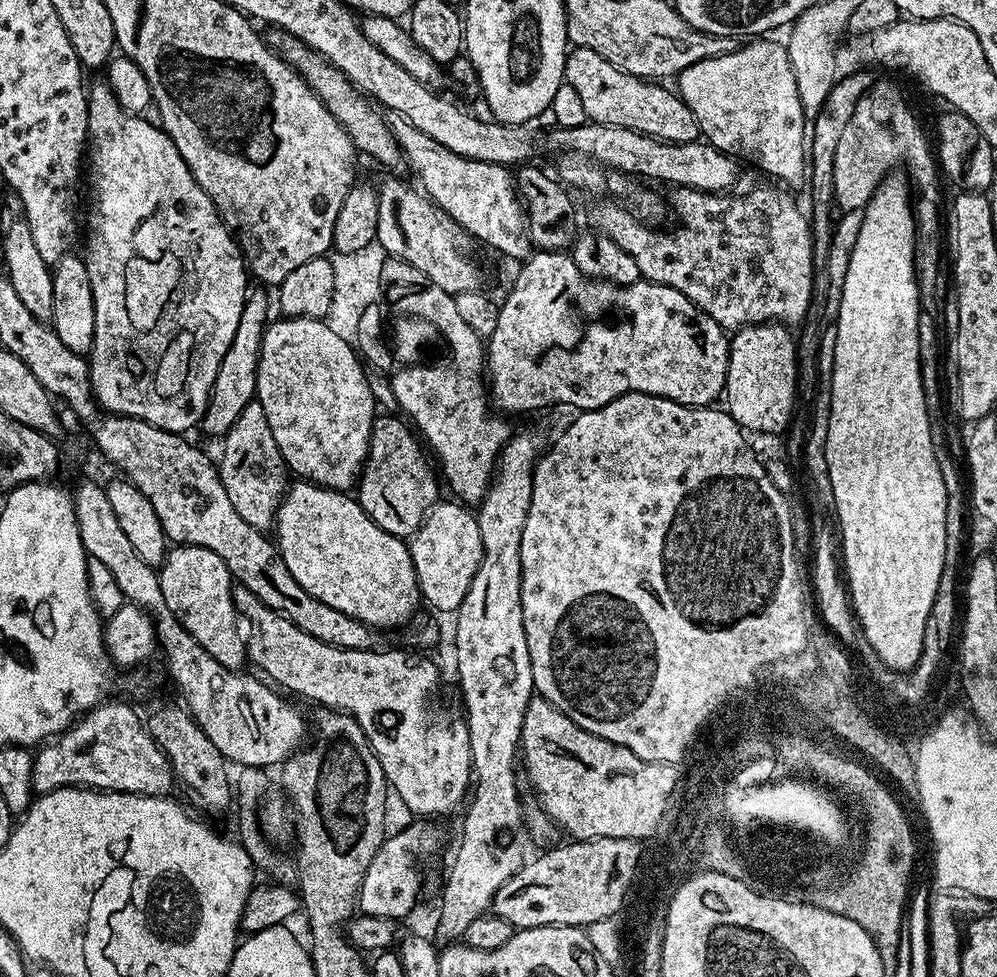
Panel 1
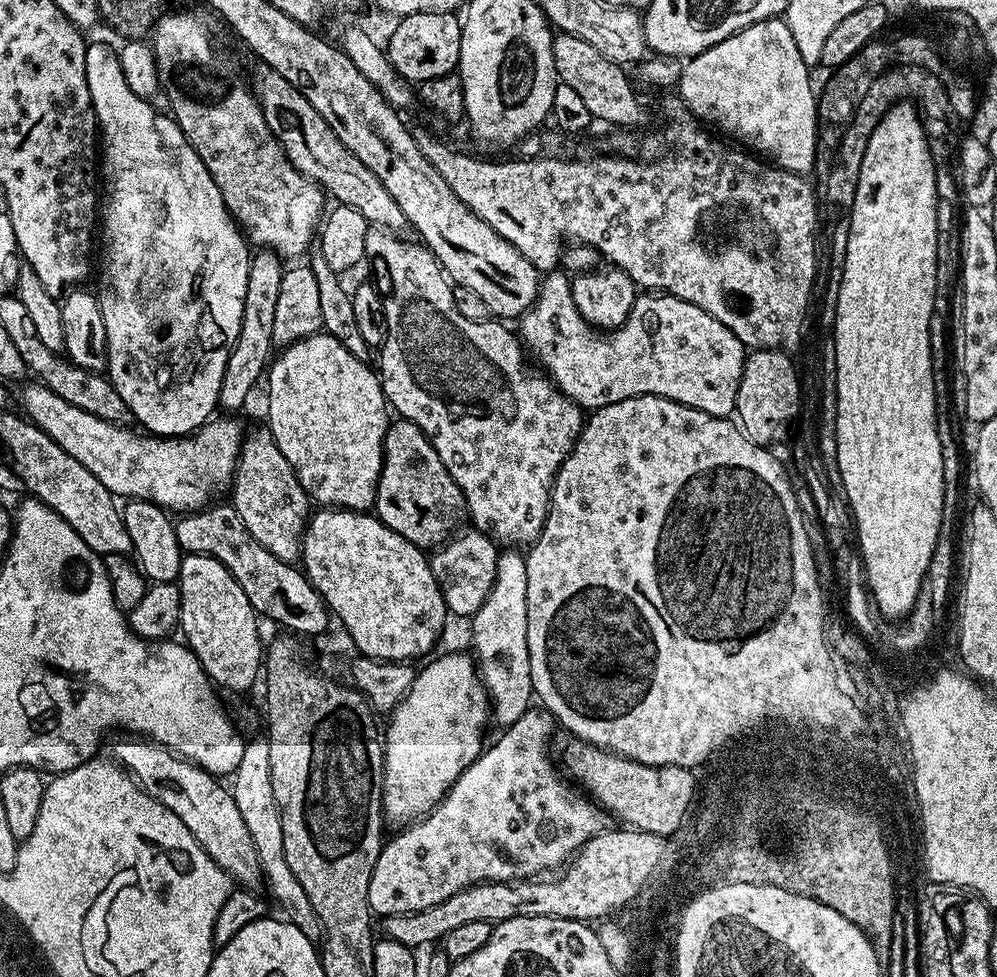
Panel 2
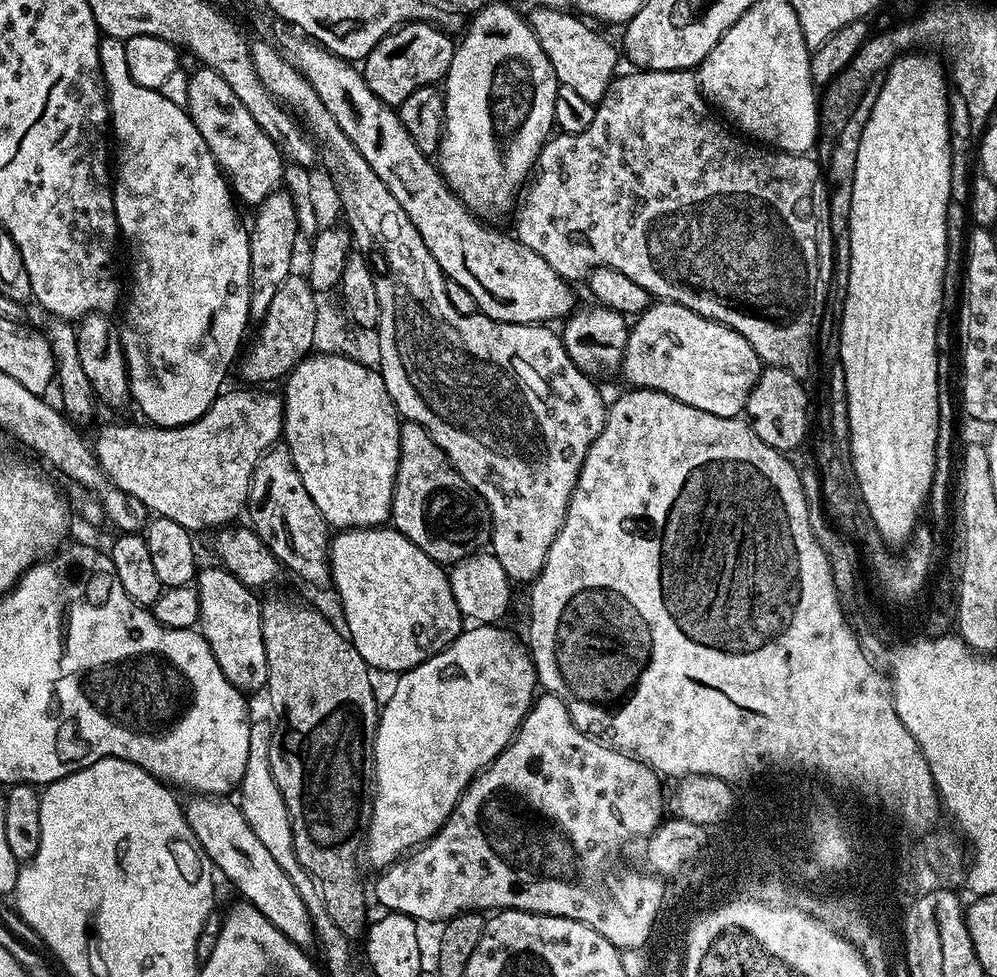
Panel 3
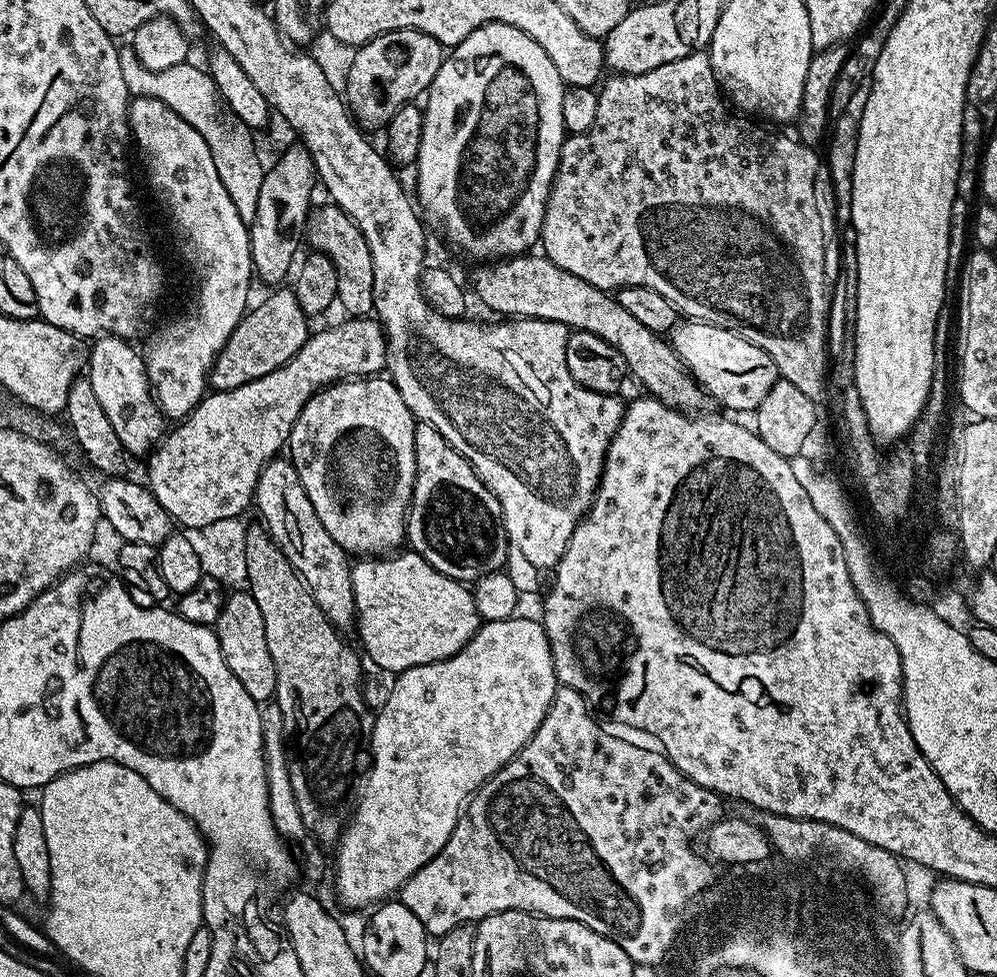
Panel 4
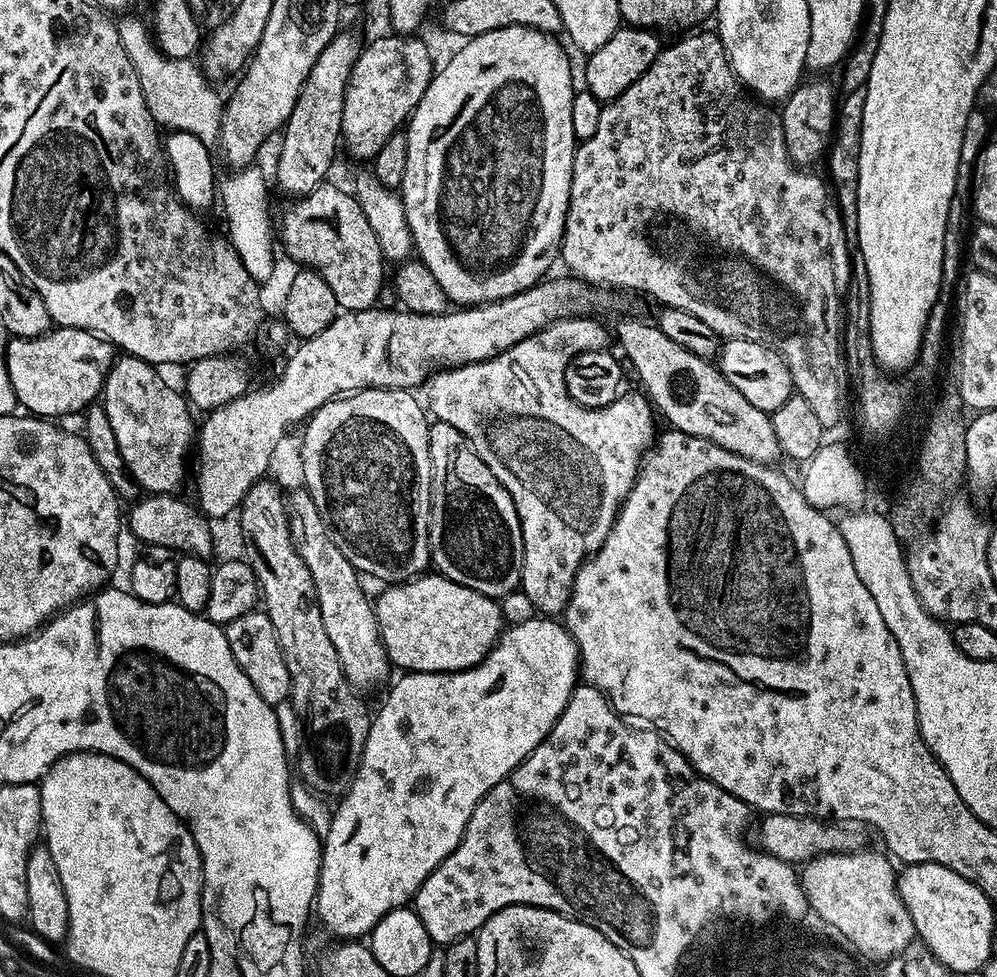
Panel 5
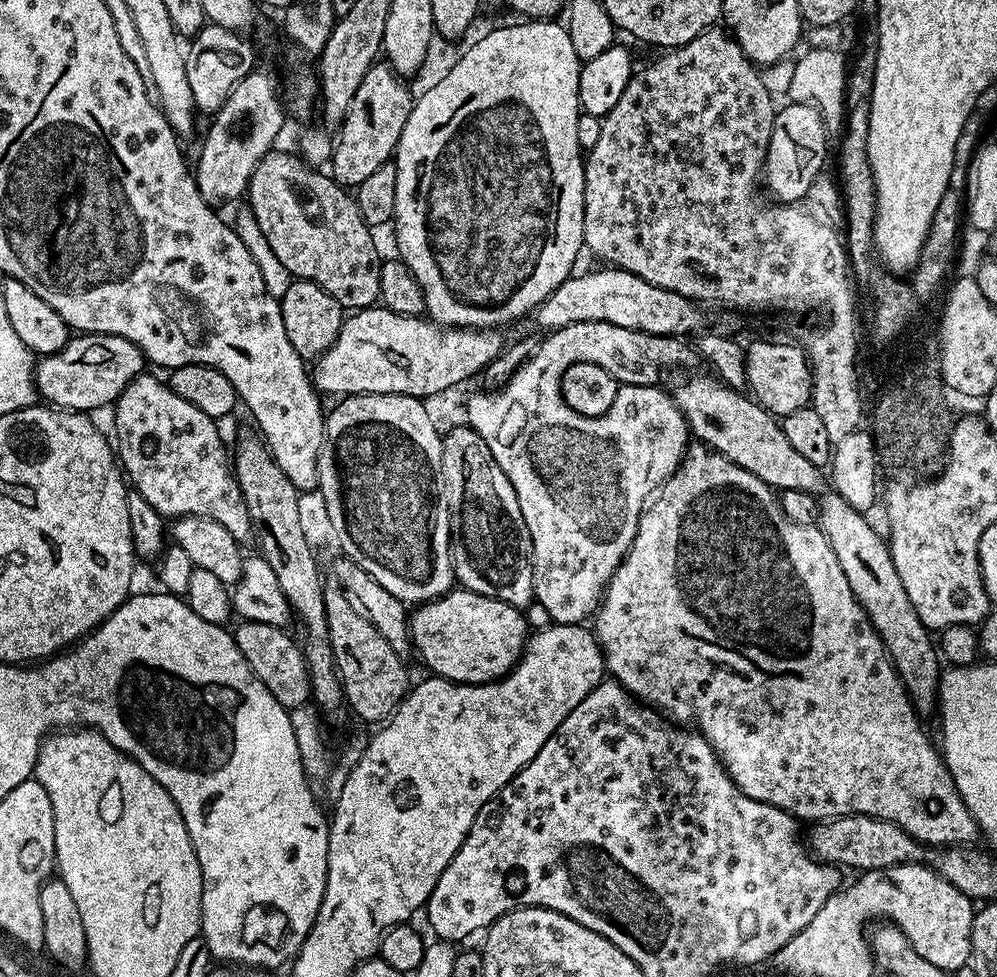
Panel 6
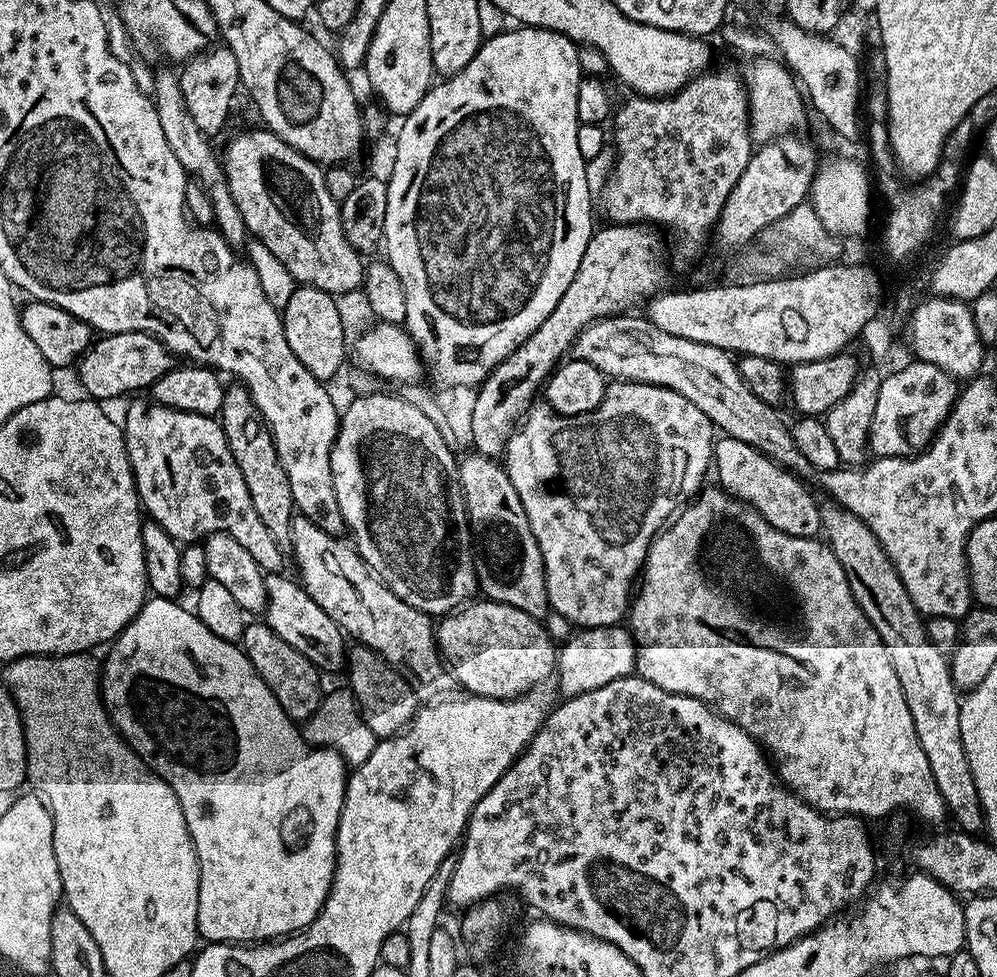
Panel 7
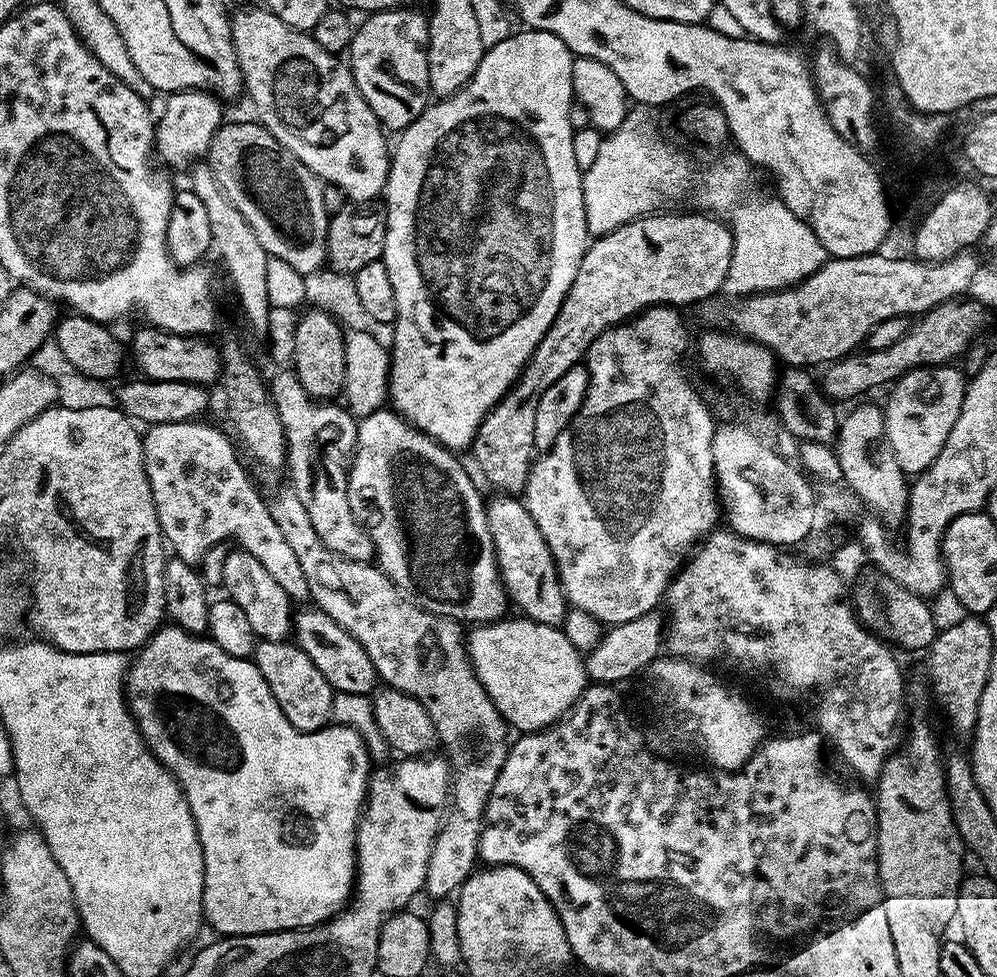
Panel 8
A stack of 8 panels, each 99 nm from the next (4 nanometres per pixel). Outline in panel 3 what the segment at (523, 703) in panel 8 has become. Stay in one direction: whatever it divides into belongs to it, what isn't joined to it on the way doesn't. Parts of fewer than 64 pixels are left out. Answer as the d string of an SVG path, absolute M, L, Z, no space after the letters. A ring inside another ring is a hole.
M394 526L337 531L328 545L328 571L331 587L336 587L336 596L344 611L343 627L346 635L354 650L362 654L369 669L377 673L409 672L454 642L454 638L462 631L462 617L458 602L454 602L454 594L450 590L448 572L418 546L414 546L414 542L410 542L410 538L403 536Z

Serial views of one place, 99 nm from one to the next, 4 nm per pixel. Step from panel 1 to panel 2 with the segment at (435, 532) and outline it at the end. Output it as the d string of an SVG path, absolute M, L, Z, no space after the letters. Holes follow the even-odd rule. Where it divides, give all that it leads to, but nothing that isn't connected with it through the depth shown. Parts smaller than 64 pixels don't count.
M464 530L439 545L431 553L430 559L434 578L442 590L442 598L446 602L449 613L453 617L471 618L475 616L494 586L494 574L498 566L496 541L482 532Z

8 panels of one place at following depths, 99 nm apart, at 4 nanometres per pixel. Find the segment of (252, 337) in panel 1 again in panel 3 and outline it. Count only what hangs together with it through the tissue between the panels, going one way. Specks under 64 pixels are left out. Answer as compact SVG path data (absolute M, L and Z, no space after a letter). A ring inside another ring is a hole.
M285 190L271 192L255 209L256 217L250 223L248 245L250 246L250 306L248 315L253 321L263 320L266 310L270 310L270 302L274 294L278 294L278 286L293 275L291 254L296 245L294 236L298 231L296 225L296 204L292 196Z

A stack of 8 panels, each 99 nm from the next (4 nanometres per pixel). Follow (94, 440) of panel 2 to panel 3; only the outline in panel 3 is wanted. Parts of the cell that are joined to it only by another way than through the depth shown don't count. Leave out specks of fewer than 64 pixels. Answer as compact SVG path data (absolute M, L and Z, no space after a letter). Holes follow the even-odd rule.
M248 390L252 392L228 392L217 396L216 401L206 410L206 414L202 414L202 418L198 418L193 424L183 424L177 428L158 428L148 422L139 422L140 424L108 424L96 436L94 441L94 453L96 461L100 463L100 469L104 471L114 486L118 486L118 490L122 490L126 494L130 494L134 498L138 498L138 502L142 502L149 513L157 516L165 516L174 522L178 522L178 526L188 529L193 534L199 534L203 528L219 529L221 526L227 525L236 515L245 511L248 502L248 487L252 481L252 475L256 469L256 463L263 458L265 452L273 447L281 439L284 431L284 402L279 395L271 396L268 390Z

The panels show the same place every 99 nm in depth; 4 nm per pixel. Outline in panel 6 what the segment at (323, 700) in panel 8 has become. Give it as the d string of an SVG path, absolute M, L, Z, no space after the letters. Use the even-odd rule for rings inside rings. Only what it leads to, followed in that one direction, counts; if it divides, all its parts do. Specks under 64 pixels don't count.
M245 620L234 628L236 645L242 650L242 658L250 666L250 670L264 683L266 690L278 698L283 708L294 709L309 703L312 694L312 679L308 677L308 667L304 661L304 649L287 635L283 628L275 628L266 622Z

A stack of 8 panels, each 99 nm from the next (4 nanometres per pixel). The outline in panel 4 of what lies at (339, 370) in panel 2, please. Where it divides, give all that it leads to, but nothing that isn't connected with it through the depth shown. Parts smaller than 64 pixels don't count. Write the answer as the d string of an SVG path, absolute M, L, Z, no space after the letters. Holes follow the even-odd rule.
M353 378L330 384L327 388L321 388L306 402L306 406L302 406L302 414L298 414L298 418L294 422L292 433L288 435L286 448L287 451L292 451L290 459L293 466L298 470L298 478L310 498L310 506L314 506L318 518L322 518L322 526L326 526L330 538L334 538L334 542L338 542L338 546L342 546L344 551L353 557L383 558L395 553L405 543L408 530L408 509L412 506L412 491L416 481L414 434L416 433L417 423L416 417L412 415L412 412L406 406L406 402L402 400L402 394L398 394L395 384L388 378Z

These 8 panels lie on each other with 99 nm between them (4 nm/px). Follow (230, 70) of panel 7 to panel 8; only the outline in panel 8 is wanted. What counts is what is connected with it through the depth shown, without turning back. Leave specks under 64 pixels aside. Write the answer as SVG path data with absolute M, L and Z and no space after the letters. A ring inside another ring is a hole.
M198 88L171 93L165 100L168 101L165 102L160 116L158 112L158 119L154 124L154 152L161 165L169 164L164 165L169 169L187 169L207 153L214 134L225 119L224 112L220 109L221 101L213 93Z

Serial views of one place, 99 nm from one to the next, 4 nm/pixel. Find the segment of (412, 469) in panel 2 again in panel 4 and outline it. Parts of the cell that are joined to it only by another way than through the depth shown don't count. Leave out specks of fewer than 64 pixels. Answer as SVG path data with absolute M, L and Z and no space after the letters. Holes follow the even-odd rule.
M417 423L414 450L416 481L406 533L411 551L426 558L434 570L461 582L475 582L501 571L508 563L510 549L496 495L480 481L472 463L458 454L434 426Z

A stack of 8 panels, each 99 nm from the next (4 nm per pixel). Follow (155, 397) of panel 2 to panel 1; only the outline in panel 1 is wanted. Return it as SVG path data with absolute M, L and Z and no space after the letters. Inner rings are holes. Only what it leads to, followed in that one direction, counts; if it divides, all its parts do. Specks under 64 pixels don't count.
M100 82L87 89L88 93L88 143L86 145L87 159L92 159L92 176L96 179L96 201L92 204L92 213L88 216L88 249L82 252L82 259L86 266L86 274L90 274L90 290L94 298L94 342L92 343L92 350L90 359L88 360L88 371L92 373L92 392L96 395L96 403L100 405L105 413L115 414L117 416L133 416L139 420L150 422L154 426L158 426L167 432L179 432L181 434L187 433L187 428L192 428L201 423L204 419L204 411L208 405L208 399L212 393L214 386L214 378L218 378L218 366L222 366L222 357L226 355L226 349L230 346L230 341L234 339L234 330L238 330L238 318L242 318L242 306L250 291L250 273L244 263L244 255L240 252L239 246L236 244L236 237L229 232L228 227L224 225L224 219L218 214L218 210L214 206L212 199L202 190L202 186L198 186L198 182L194 178L194 174L190 174L190 170L186 166L186 162L182 158L182 154L178 154L178 146L174 146L164 129L152 124L140 114L129 114L122 110L122 106L118 106L118 102L114 98L114 94L110 90L110 86L106 82Z

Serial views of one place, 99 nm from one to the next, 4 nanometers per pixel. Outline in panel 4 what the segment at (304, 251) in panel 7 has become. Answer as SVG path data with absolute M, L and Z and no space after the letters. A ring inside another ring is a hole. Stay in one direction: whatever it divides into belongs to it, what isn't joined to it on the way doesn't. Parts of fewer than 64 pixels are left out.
M320 206L309 215L306 225L306 244L309 249L321 252L330 258L337 270L338 286L337 294L346 310L352 318L364 318L373 311L374 302L374 262L370 256L370 246L366 244L366 238L362 230L356 225L356 221L349 218L341 208L335 206Z

